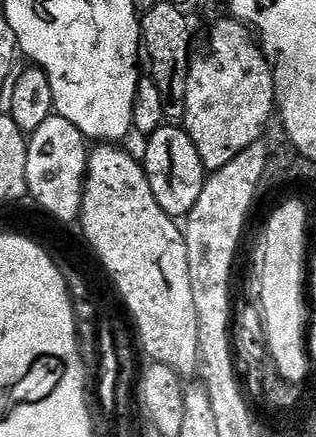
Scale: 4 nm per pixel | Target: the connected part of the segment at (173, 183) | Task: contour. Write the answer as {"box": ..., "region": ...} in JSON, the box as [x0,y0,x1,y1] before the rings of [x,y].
{"box":[140,124,208,220],"region":[[[164,124],[146,139],[146,151],[140,154],[142,167],[146,170],[148,184],[152,184],[152,196],[156,196],[156,204],[164,208],[164,212],[175,220],[185,219],[186,213],[196,204],[200,192],[204,188],[208,172],[200,160],[200,152],[196,152],[196,144],[190,139],[190,133],[178,124]]]}

